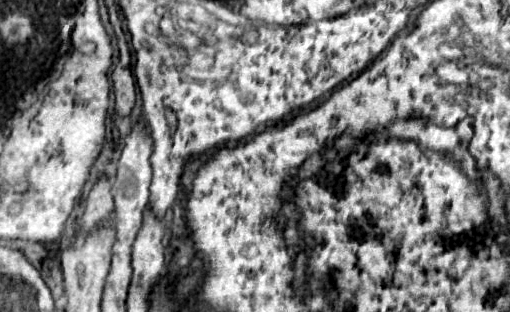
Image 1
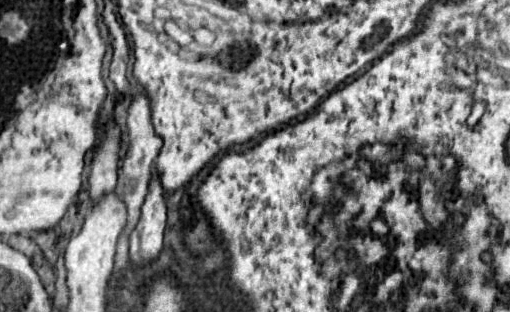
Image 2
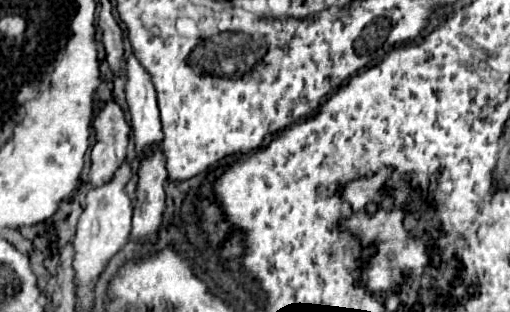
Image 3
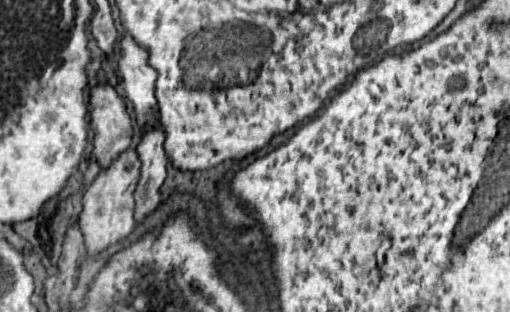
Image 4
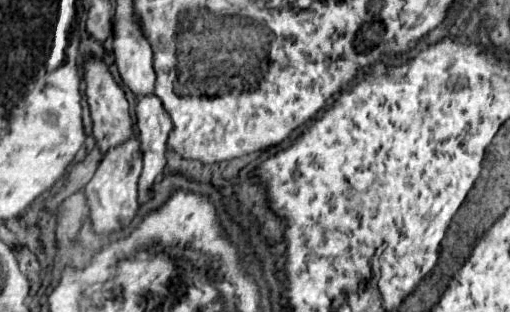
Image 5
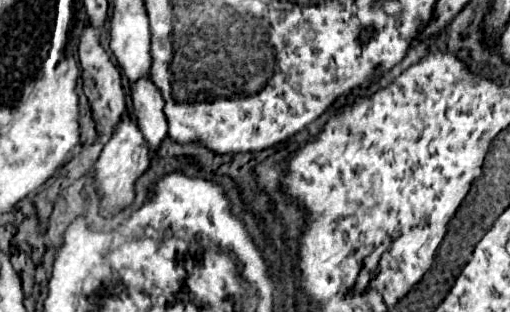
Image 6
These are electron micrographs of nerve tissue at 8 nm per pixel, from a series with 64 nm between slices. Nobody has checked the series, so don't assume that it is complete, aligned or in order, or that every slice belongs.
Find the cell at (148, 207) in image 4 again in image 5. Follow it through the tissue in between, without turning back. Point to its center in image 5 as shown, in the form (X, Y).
(154, 125)

